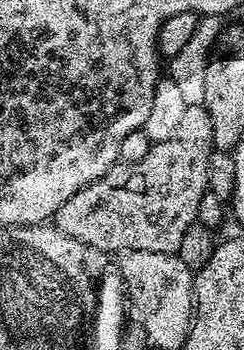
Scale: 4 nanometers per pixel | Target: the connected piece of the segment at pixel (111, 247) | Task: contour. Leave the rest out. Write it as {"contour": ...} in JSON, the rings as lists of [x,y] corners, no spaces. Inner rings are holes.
{"contour":[[[186,106],[180,125],[168,140],[155,142],[150,147],[148,156],[140,164],[119,162],[107,174],[88,184],[72,200],[60,204],[52,222],[60,232],[80,240],[92,248],[102,250],[107,256],[118,256],[128,250],[140,252],[164,252],[177,254],[180,240],[188,228],[198,220],[200,200],[210,189],[208,184],[208,160],[214,151],[212,140],[212,116],[208,116],[205,106]]]}

